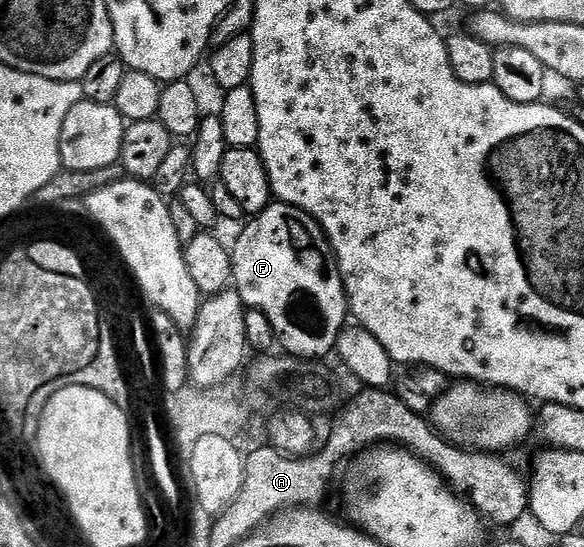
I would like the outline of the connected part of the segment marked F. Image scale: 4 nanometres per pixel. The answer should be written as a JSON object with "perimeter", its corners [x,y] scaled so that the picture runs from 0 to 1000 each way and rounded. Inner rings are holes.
{"perimeter":[[[466,369],[454,384],[440,389],[435,402],[397,446],[399,525],[411,537],[423,565],[445,567],[466,589],[473,603],[481,642],[514,658],[550,660],[574,642],[579,614],[596,592],[596,558],[579,473],[551,426],[551,415],[526,388],[498,373]]]}

